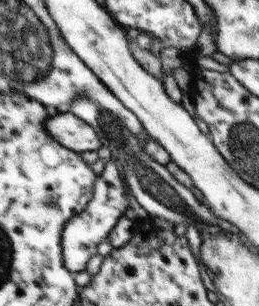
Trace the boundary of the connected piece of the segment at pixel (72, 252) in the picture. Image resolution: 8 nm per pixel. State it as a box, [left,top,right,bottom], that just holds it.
[62,164,128,273]

